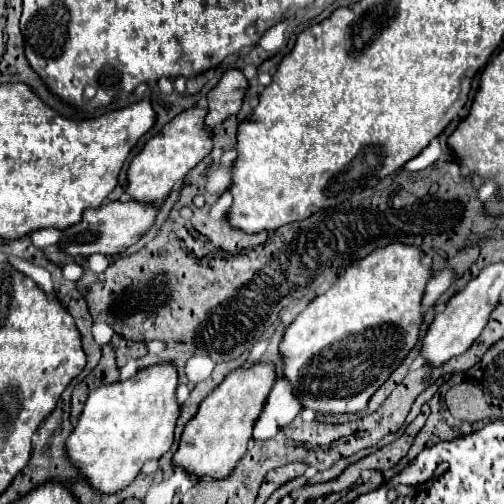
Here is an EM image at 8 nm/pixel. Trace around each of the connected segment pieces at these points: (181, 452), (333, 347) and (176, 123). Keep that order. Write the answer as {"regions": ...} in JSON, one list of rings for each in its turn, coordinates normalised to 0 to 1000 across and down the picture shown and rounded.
{"regions":[[[[500,720],[496,728],[472,728],[456,736],[437,768],[397,800],[393,819],[373,835],[361,859],[357,887],[345,903],[345,923],[405,946],[448,946],[488,899],[500,851],[516,827],[524,800],[548,756],[544,720]]],[[[778,482],[746,494],[722,514],[698,522],[675,554],[635,589],[627,589],[567,653],[556,681],[563,708],[563,748],[583,764],[599,808],[631,819],[710,819],[726,808],[742,776],[778,744],[798,712],[825,685],[841,637],[837,589],[857,530],[837,522],[841,498],[802,482]]],[[[381,212],[361,220],[262,315],[254,331],[254,383],[262,387],[262,395],[321,403],[341,379],[341,371],[361,359],[369,343],[421,300],[421,260],[405,252],[409,220],[413,216],[405,212]]]]}

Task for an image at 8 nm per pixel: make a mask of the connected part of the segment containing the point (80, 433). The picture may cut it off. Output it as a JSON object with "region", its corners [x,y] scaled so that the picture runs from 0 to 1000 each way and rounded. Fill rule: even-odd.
{"region":[[[313,720],[278,732],[254,756],[179,776],[159,835],[135,867],[135,907],[194,978],[230,978],[254,966],[290,915],[317,911],[341,887],[349,835],[357,827],[349,768],[349,724]]]}

